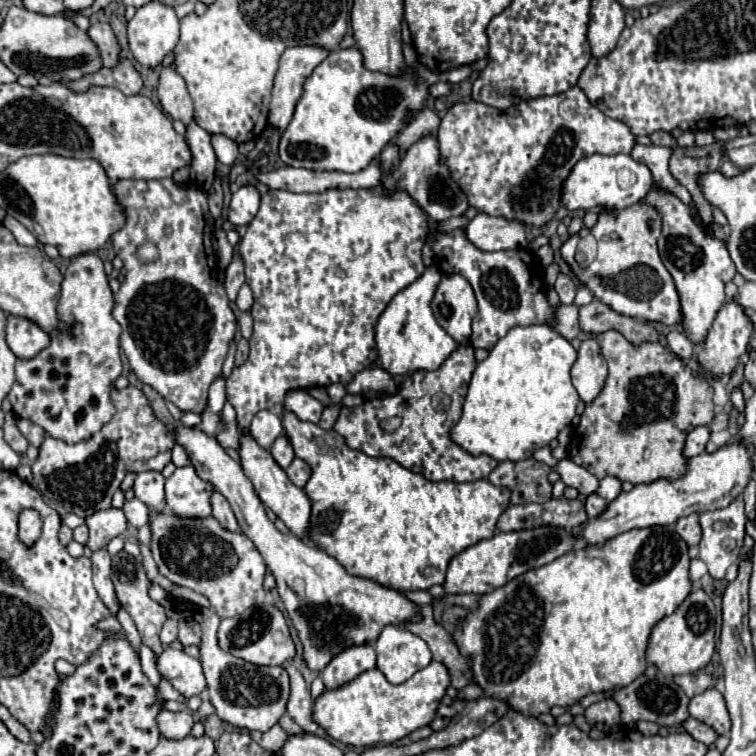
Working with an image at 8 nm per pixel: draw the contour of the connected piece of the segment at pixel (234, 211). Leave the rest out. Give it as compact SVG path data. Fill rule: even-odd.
M240 187L234 195L232 195L232 201L230 201L230 211L228 211L228 221L234 225L234 227L242 227L242 225L248 225L256 213L258 213L258 207L260 207L260 193L256 191L256 187Z

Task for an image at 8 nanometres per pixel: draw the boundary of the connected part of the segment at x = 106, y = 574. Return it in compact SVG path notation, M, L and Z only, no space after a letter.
M102 549L102 551L92 553L90 561L92 561L92 571L94 571L94 587L96 587L102 603L110 609L112 615L116 615L120 605L118 605L114 585L110 581L110 555L106 549Z

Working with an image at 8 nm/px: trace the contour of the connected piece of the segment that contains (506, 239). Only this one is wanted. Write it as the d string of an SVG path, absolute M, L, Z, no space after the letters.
M478 213L466 227L466 235L476 247L482 251L500 251L526 247L526 223L506 217L492 217L486 213Z

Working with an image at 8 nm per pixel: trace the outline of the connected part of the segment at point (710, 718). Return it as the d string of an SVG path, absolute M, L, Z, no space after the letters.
M706 689L700 695L690 699L690 715L718 731L718 735L730 733L730 717L724 703L724 697L718 689Z

